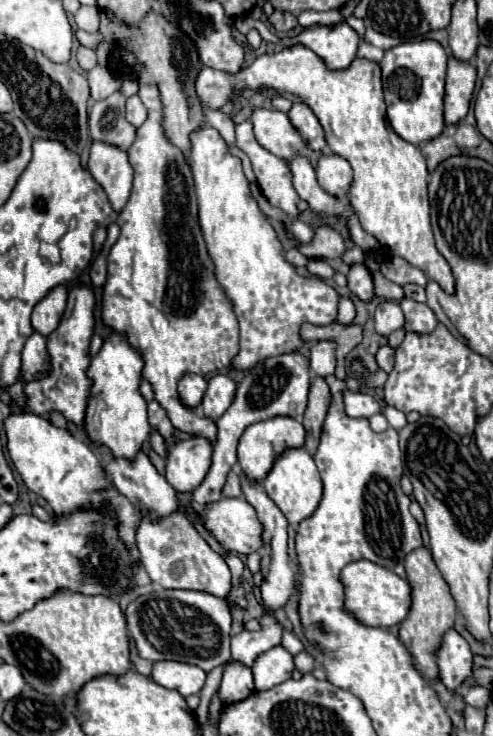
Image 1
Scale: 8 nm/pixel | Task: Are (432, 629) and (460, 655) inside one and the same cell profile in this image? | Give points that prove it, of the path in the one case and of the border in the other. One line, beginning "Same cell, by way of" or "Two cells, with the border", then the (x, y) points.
Two cells, with the border (438, 679), (440, 676), (440, 672), (437, 668), (435, 652), (441, 645), (441, 638), (444, 636), (444, 633), (446, 633), (448, 629), (454, 627)

